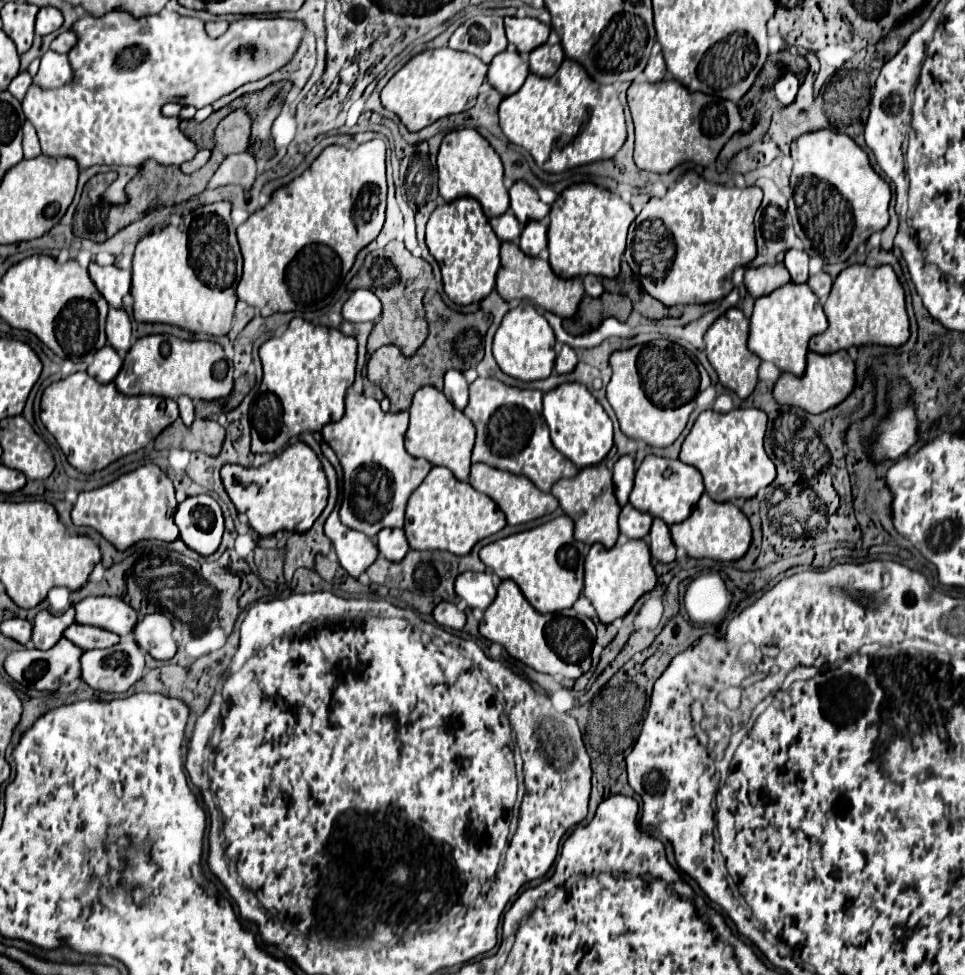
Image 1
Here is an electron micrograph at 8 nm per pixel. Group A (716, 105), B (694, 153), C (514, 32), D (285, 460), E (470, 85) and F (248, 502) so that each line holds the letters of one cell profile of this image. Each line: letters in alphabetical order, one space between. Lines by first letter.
A B
C
D F
E

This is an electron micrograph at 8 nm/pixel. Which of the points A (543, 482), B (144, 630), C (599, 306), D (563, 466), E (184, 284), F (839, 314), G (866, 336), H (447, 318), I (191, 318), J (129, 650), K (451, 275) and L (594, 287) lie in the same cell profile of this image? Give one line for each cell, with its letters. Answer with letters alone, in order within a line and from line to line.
A D
B
C
E I
F G
H
J
K
L

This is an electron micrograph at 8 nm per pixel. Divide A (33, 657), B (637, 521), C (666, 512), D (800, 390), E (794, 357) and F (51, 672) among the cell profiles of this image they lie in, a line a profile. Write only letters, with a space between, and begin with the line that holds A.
A F
B
C
D
E

